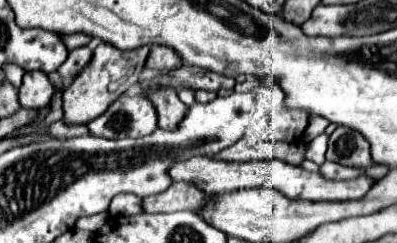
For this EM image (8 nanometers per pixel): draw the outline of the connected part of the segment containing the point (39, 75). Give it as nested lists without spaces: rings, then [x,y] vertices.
[[[25,72],[19,88],[19,102],[23,108],[43,108],[51,102],[55,86],[45,72]]]

